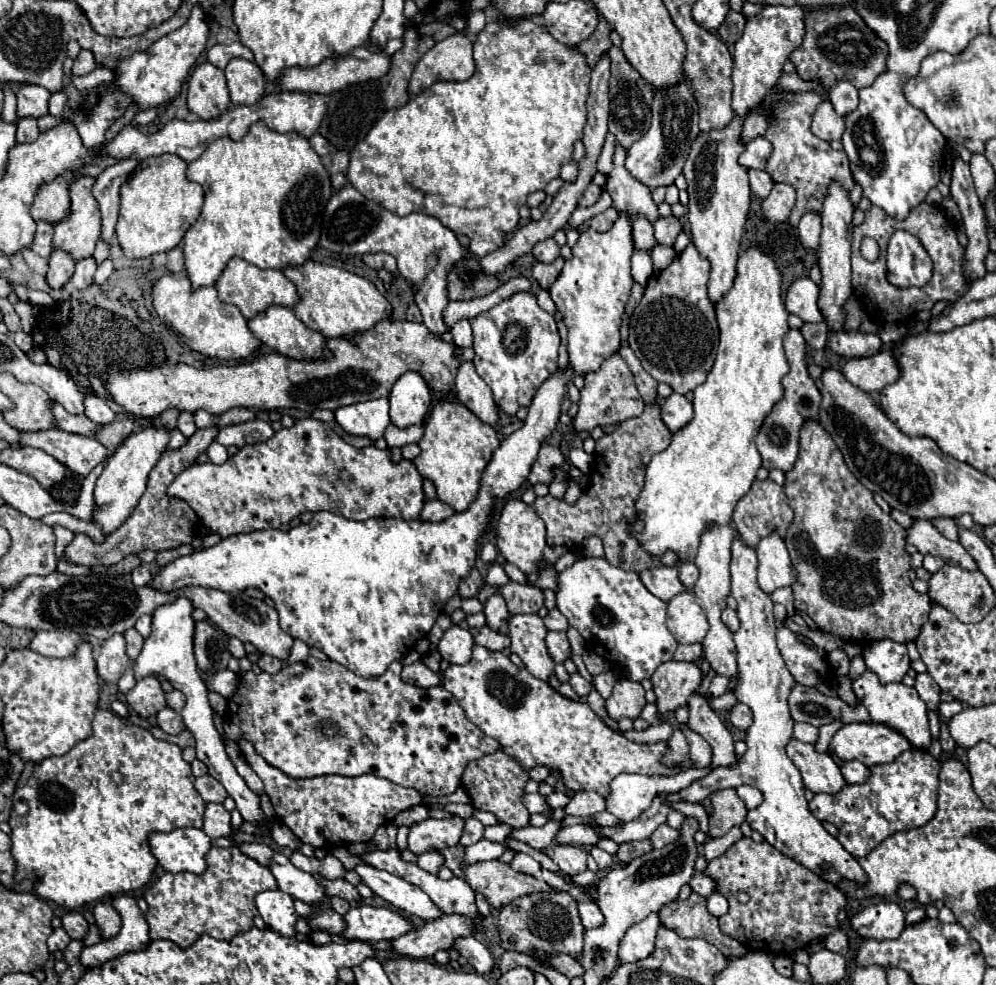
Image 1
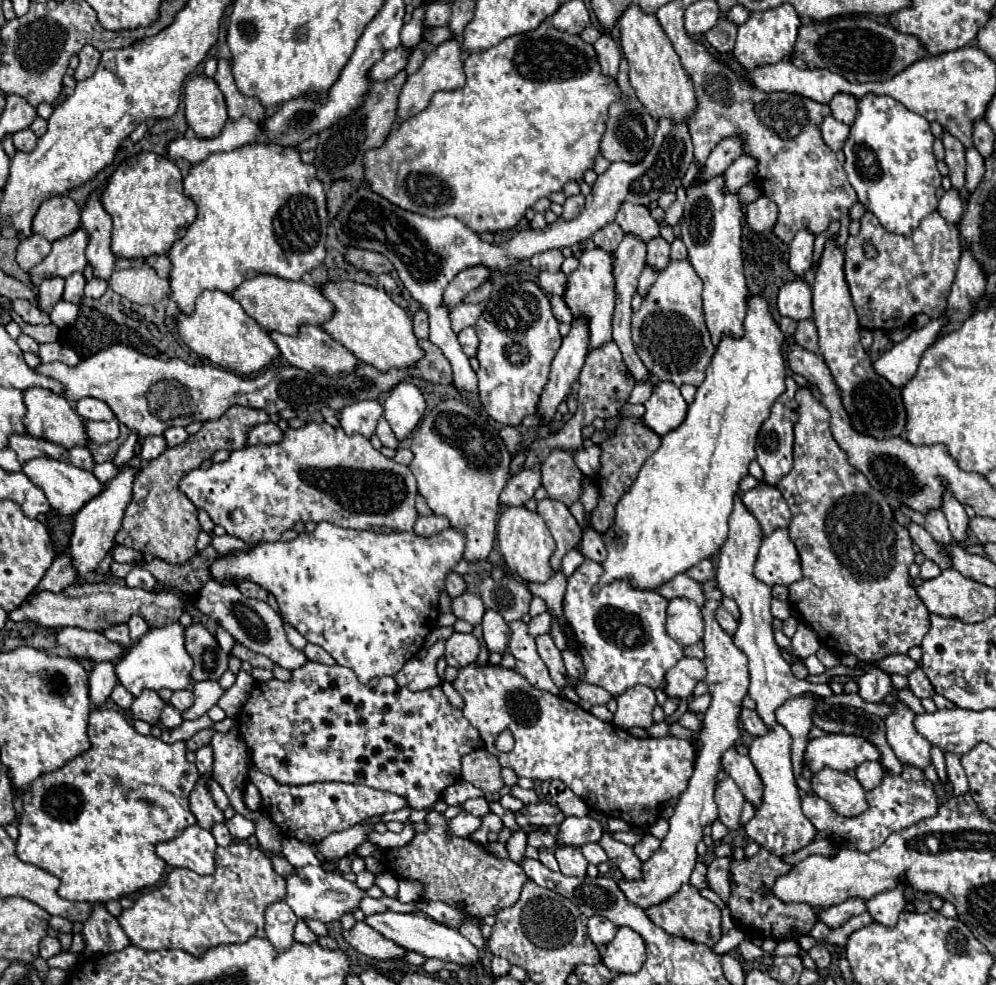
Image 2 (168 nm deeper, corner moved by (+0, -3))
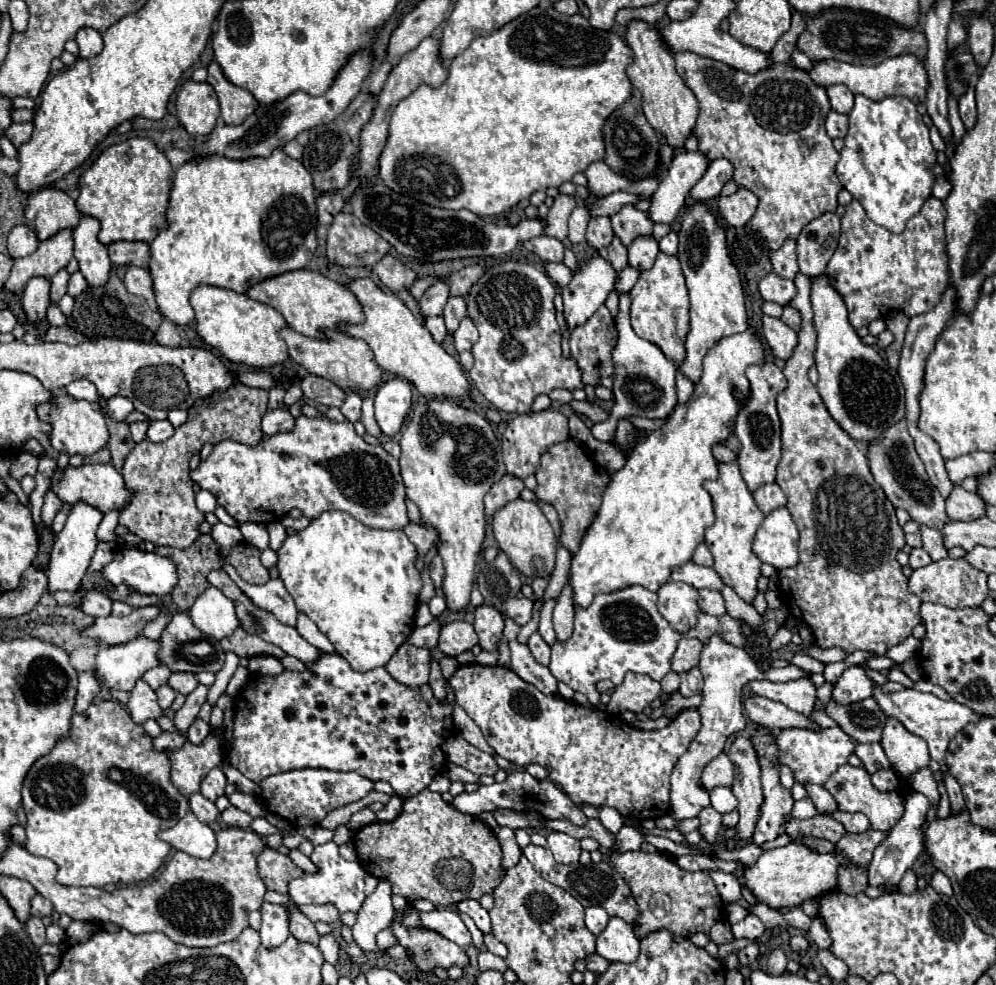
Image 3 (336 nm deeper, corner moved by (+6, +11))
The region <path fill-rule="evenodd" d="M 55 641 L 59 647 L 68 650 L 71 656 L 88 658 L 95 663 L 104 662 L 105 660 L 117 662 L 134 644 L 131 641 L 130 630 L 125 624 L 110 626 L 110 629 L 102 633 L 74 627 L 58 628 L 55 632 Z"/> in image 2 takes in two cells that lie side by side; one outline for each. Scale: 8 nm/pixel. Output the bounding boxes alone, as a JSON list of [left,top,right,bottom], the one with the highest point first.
[[102,624,134,651],[55,627,126,663]]

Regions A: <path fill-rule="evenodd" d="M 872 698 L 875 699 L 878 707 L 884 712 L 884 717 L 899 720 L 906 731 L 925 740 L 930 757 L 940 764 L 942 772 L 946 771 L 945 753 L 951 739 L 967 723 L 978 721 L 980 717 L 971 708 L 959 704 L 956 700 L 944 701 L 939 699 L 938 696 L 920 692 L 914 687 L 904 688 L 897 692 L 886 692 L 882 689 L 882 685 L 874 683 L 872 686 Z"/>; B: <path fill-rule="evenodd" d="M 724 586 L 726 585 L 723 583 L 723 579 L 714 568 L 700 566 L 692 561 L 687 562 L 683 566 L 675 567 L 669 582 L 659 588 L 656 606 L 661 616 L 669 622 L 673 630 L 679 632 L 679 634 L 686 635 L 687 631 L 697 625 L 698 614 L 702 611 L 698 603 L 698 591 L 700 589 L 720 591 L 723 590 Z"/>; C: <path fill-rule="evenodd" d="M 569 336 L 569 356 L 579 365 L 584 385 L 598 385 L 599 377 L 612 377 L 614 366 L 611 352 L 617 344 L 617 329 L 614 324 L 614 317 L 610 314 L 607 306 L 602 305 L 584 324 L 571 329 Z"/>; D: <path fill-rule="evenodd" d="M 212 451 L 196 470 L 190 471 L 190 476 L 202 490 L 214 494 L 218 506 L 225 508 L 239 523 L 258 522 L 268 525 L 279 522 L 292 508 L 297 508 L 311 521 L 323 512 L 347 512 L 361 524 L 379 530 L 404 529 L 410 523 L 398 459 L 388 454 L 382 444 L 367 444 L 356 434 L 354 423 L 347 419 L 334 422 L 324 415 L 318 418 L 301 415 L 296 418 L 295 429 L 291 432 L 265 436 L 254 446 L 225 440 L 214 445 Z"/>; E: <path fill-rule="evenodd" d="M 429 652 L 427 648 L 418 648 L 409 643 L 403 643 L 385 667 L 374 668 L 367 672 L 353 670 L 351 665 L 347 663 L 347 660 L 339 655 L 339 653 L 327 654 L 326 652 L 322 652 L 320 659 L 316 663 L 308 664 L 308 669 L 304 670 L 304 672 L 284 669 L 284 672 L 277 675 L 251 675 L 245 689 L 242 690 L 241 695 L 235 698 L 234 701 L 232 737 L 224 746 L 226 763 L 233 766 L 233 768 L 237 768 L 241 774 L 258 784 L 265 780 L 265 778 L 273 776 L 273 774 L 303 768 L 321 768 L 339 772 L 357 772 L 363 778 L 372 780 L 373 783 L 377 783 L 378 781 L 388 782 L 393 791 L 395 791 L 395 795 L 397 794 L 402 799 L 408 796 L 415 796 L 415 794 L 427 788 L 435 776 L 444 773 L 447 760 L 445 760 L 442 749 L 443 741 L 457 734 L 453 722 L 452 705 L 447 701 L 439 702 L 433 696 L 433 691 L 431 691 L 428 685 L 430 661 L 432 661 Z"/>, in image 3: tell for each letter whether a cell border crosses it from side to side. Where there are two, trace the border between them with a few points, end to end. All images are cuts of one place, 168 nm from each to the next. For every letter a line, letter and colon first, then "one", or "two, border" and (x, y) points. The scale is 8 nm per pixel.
A: one
B: two, border (670, 579), (684, 581), (698, 590)
C: one
D: one
E: two, border (384, 667), (391, 676), (404, 685), (418, 687), (424, 683), (427, 684)

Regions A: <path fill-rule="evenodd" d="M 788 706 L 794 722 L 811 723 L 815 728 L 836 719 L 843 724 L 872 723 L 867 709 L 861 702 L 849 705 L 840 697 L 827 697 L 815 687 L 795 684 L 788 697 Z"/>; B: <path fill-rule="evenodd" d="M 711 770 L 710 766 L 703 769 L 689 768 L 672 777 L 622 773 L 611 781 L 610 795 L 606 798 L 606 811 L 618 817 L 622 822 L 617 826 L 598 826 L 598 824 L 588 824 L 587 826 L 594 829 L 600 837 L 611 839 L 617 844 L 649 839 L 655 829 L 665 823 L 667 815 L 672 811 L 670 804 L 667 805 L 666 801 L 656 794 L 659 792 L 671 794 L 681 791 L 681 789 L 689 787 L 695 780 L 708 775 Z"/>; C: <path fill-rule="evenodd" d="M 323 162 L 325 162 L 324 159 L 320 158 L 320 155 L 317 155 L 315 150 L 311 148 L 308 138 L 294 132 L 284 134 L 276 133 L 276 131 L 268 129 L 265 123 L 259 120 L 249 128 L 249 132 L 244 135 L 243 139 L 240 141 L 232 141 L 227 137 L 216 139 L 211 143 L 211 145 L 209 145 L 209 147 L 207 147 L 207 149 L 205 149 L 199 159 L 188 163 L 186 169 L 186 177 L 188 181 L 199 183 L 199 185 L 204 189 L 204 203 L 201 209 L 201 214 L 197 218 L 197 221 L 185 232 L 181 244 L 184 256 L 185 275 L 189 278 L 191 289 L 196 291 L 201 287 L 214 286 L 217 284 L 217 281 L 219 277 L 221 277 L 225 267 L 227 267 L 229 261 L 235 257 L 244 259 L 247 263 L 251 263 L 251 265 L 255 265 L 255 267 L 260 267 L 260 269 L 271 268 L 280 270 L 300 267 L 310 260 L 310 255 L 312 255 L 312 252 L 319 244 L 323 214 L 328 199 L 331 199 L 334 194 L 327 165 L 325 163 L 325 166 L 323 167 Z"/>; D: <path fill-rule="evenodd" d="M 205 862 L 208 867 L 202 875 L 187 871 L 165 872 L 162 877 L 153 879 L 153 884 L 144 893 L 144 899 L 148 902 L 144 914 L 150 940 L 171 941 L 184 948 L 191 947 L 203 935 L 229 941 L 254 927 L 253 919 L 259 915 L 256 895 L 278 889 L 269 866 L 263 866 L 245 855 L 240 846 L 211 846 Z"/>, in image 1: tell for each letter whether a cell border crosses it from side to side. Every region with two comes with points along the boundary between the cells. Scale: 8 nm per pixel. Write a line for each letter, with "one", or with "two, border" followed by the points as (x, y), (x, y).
A: one
B: two, border (656, 796), (634, 819), (622, 822)
C: one
D: one

